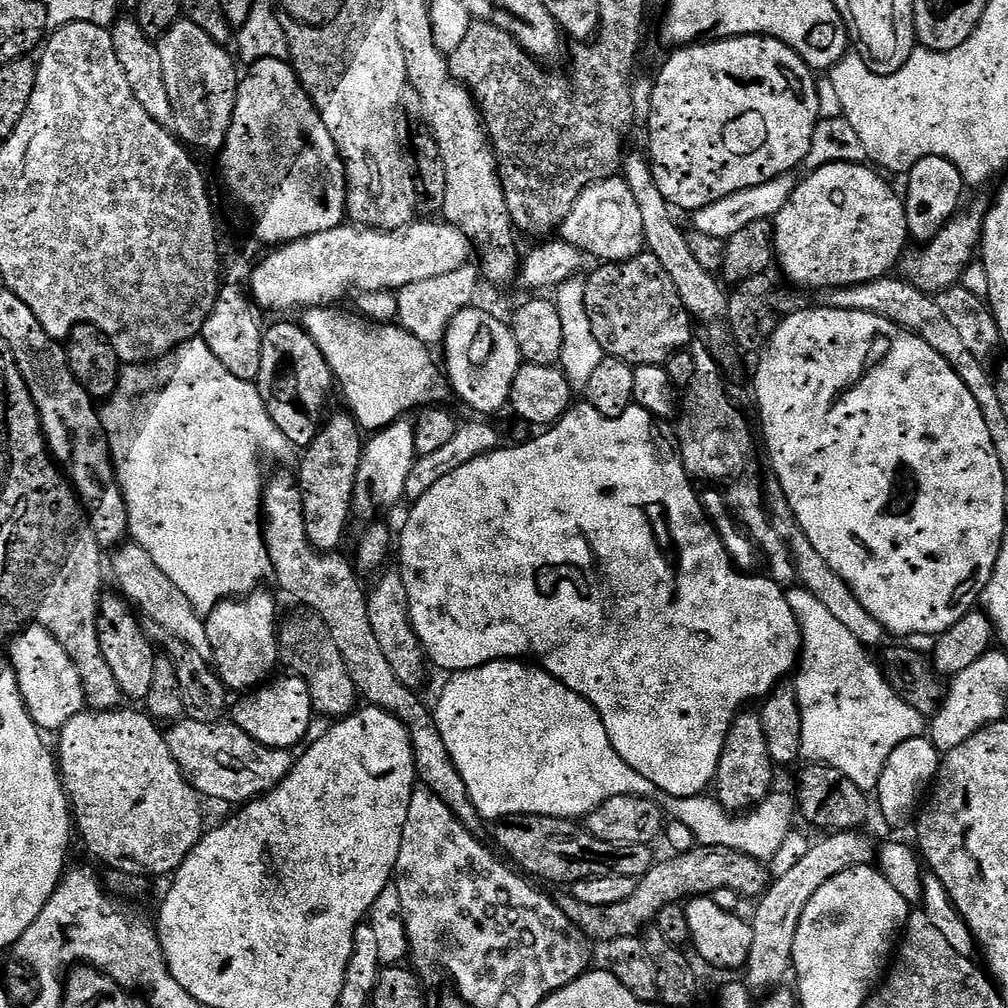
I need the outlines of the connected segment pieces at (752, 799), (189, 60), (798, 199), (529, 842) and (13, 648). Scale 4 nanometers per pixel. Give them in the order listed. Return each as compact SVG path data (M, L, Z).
M741 711L737 715L726 734L714 781L715 798L732 814L744 814L755 809L767 799L774 788L772 785L774 765L766 742L766 730L760 721L759 711L748 711Z
M187 18L177 20L176 25L165 36L159 37L156 49L162 58L162 78L166 78L166 94L170 94L170 106L174 110L172 128L175 135L189 149L205 148L212 154L219 153L224 147L234 118L238 87L237 61L234 56L232 61L232 56L227 52L228 48L225 45L215 41L206 30L202 30L202 26L198 26L193 20Z
M830 164L809 171L774 218L774 260L800 288L849 288L883 280L897 267L909 243L904 201L875 167Z
M506 816L503 820L495 821L494 828L495 847L517 869L525 868L530 875L549 880L552 884L571 886L580 880L607 876L639 878L646 875L654 863L653 849L649 845L602 842L602 838L594 838L579 823L553 816Z
M29 626L7 641L6 648L8 662L16 675L18 690L37 728L45 733L59 733L66 722L74 718L74 714L85 711L86 699L78 670L52 633L39 626Z

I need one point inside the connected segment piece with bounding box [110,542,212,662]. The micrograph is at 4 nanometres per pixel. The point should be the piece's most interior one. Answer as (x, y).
(141, 581)

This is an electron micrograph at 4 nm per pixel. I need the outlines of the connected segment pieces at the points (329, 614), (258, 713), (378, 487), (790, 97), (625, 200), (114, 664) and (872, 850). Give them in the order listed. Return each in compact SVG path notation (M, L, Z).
M288 472L277 480L269 479L264 485L262 497L262 531L264 545L268 551L271 575L276 576L280 588L289 592L296 600L305 604L305 609L322 617L338 646L338 654L346 662L349 674L356 683L356 691L364 696L369 705L381 708L407 726L412 736L412 749L416 759L416 774L419 783L429 792L433 792L446 807L468 827L469 832L479 833L482 817L474 802L468 796L466 782L454 766L442 742L442 734L436 729L433 713L423 704L421 697L413 689L405 686L390 670L378 638L374 638L374 626L370 626L368 598L365 585L360 585L356 577L357 569L347 564L335 551L321 551L308 541L306 518L304 517L304 495L300 492L297 477Z
M284 674L281 680L275 680L237 699L240 701L236 704L234 723L262 746L291 750L300 743L314 717L312 695L308 683L298 675Z
M401 418L367 437L358 466L358 478L352 495L352 515L358 521L372 522L377 519L379 508L388 508L405 499L406 478L416 465L416 426L411 419Z
M734 36L726 40L713 39L711 42L680 46L673 52L676 53L661 66L660 73L656 76L656 85L652 88L652 109L648 112L648 148L646 147L646 159L652 166L654 182L658 182L662 198L666 198L673 209L685 208L685 213L694 213L702 206L710 206L710 202L718 202L718 198L726 198L750 186L762 186L762 182L770 182L796 170L792 168L799 169L803 165L810 150L811 136L821 117L819 96L816 93L817 77L794 49L781 40L771 40L768 36Z
M623 175L600 180L582 190L578 202L574 202L574 210L570 210L561 222L558 236L589 257L597 256L600 262L629 260L645 251L642 210L638 206L638 198L634 198L634 190L630 190Z
M105 595L101 599L99 616L96 622L97 640L101 646L101 654L110 664L110 668L114 672L114 678L118 680L123 695L125 697L129 696L132 700L144 702L150 694L151 683L154 682L154 664L158 652L157 649L152 649L147 634L140 629L133 605L123 595L115 595Z
M835 831L824 836L824 840L815 841L805 857L784 876L775 879L764 893L756 908L756 917L751 917L752 945L748 951L746 965L746 983L749 989L768 988L772 990L784 975L793 967L792 951L795 934L798 932L799 919L802 918L810 898L828 882L828 880L857 867L875 863L878 846L873 840L862 834L863 831Z

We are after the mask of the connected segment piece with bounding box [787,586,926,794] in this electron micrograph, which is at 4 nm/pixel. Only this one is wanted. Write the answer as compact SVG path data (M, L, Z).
M803 586L793 587L791 591L787 593L788 604L792 608L792 613L796 615L797 624L800 625L802 645L794 687L802 714L800 750L803 759L836 768L842 776L853 780L864 793L875 793L890 754L908 739L918 739L925 735L926 717L918 710L914 710L914 706L907 704L900 697L900 693L895 692L888 683L888 677L882 671L881 665L877 661L876 665L868 657L869 649L863 647L858 638L850 634L850 631L826 610L826 606L814 594Z

